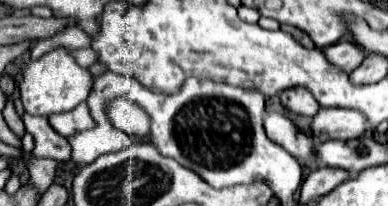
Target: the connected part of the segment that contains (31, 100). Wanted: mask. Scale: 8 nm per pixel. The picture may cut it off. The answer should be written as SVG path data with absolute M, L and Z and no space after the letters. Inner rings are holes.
M57 48L35 62L27 62L23 66L23 82L21 82L21 102L27 114L35 116L51 116L59 112L69 112L77 104L81 104L91 90L93 76L81 68L67 48Z

